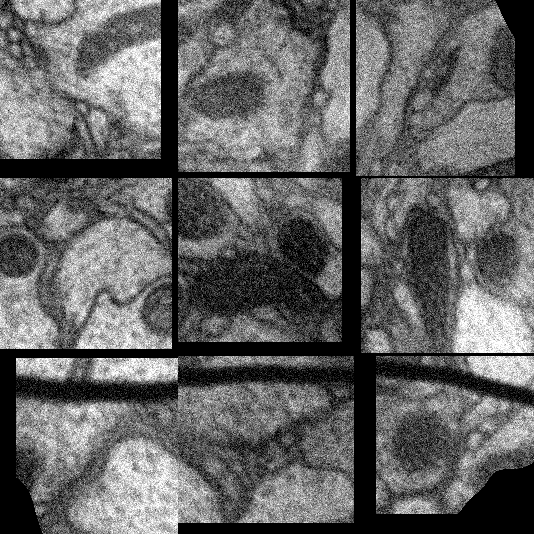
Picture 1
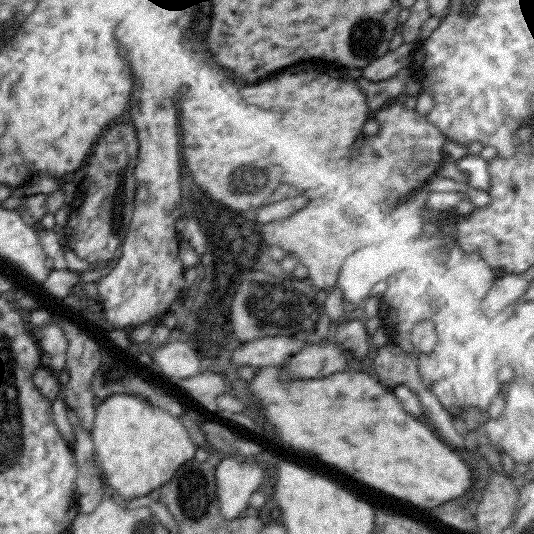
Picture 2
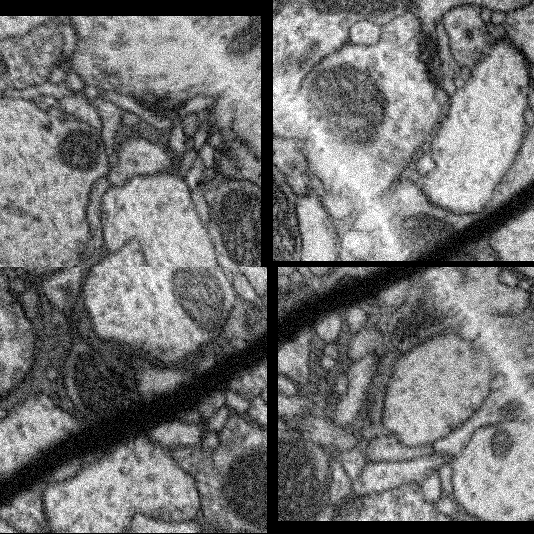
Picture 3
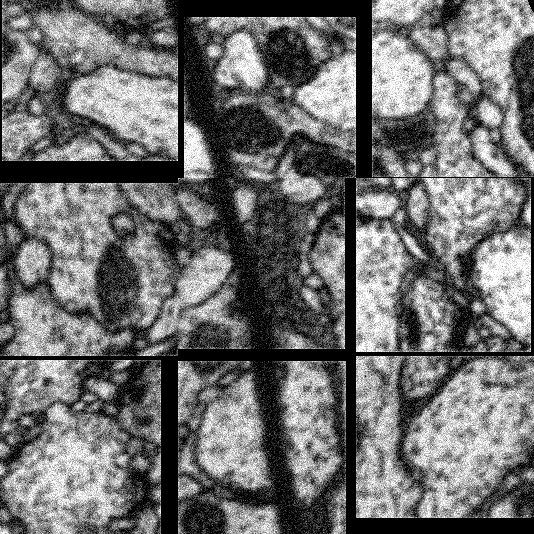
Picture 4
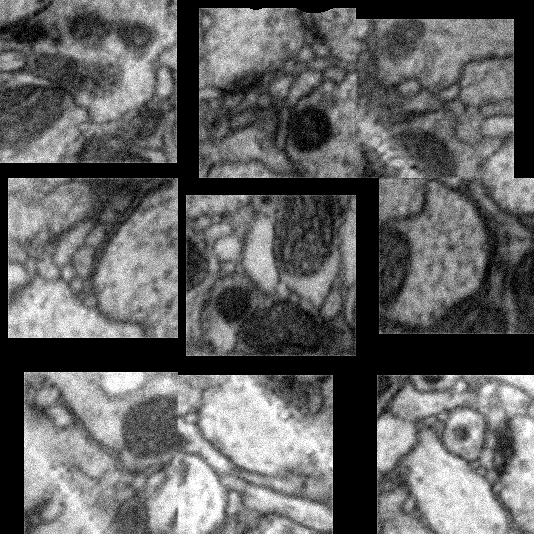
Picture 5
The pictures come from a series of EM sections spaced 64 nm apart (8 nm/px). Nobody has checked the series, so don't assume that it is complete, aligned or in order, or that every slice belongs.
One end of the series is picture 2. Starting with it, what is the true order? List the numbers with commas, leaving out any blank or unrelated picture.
2, 4, 1, 3, 5

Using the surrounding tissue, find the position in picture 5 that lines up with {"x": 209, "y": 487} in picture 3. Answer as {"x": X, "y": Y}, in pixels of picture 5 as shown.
{"x": 467, "y": 169}

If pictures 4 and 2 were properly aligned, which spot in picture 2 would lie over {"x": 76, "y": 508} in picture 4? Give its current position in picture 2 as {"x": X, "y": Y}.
{"x": 484, "y": 28}

